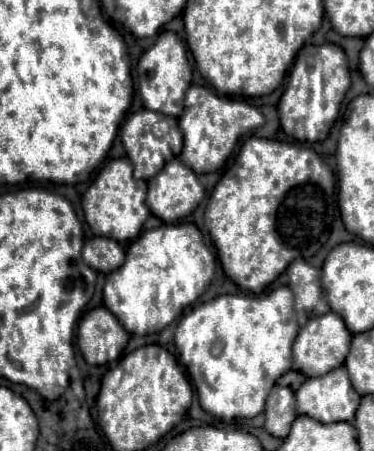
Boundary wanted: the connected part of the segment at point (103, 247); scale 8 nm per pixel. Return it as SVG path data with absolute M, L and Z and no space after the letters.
M91 237L83 245L83 261L101 273L109 273L119 267L119 263L123 263L123 255L125 249L121 243L115 243L115 239Z

